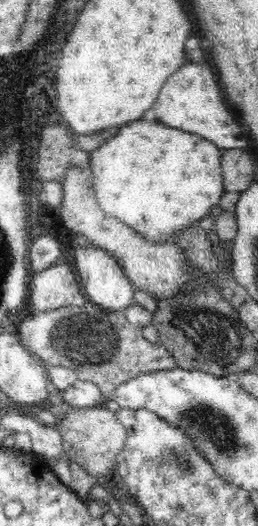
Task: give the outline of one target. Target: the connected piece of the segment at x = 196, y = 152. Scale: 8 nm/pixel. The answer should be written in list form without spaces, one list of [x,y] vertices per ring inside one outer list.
[[[151,117],[124,123],[115,136],[89,154],[99,208],[130,225],[148,240],[172,240],[176,233],[197,223],[204,215],[210,215],[210,210],[219,204],[221,194],[225,191],[221,178],[221,148],[196,133],[164,125]]]

